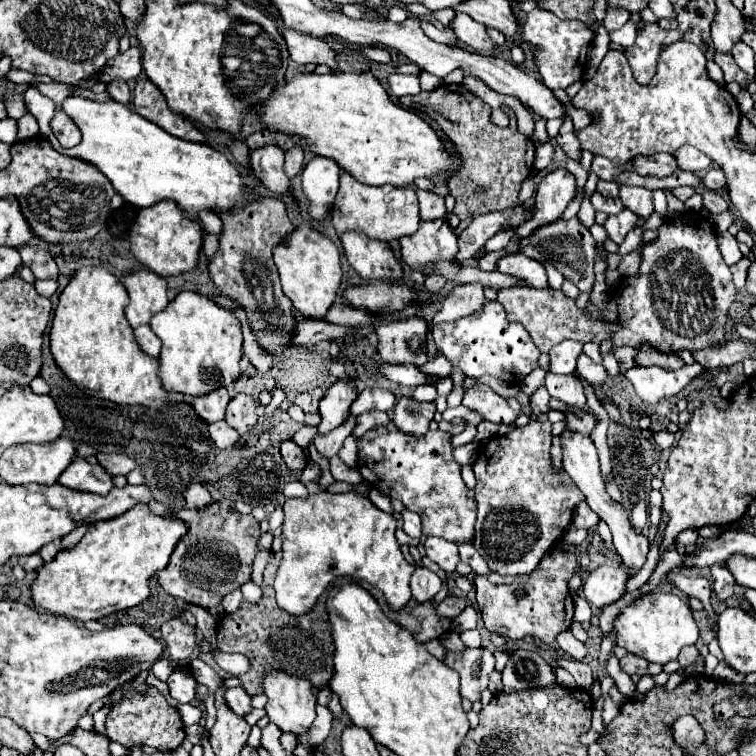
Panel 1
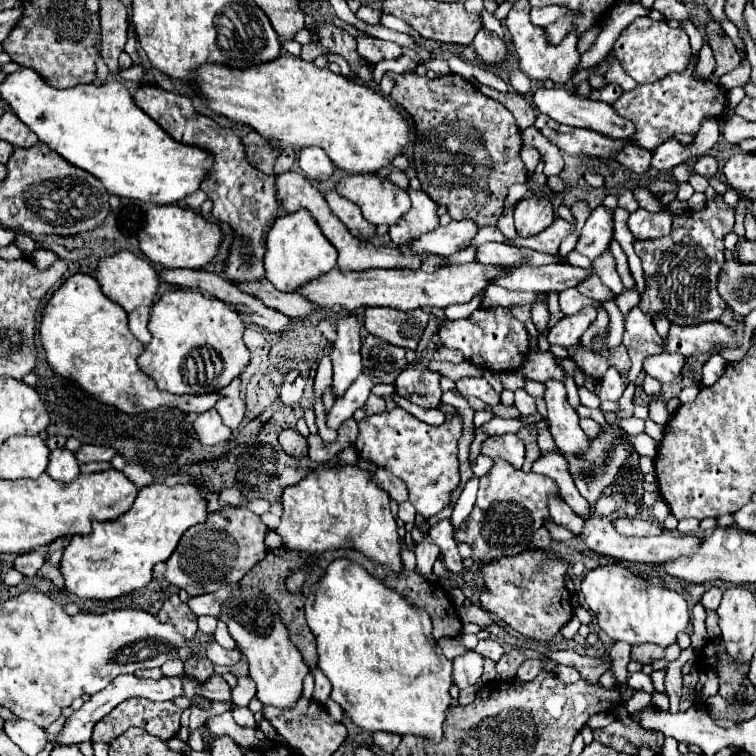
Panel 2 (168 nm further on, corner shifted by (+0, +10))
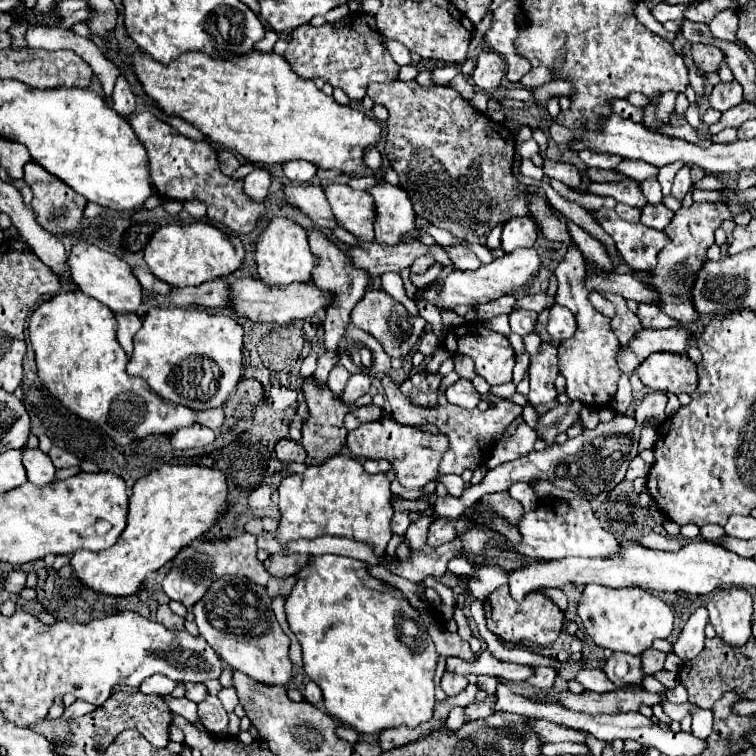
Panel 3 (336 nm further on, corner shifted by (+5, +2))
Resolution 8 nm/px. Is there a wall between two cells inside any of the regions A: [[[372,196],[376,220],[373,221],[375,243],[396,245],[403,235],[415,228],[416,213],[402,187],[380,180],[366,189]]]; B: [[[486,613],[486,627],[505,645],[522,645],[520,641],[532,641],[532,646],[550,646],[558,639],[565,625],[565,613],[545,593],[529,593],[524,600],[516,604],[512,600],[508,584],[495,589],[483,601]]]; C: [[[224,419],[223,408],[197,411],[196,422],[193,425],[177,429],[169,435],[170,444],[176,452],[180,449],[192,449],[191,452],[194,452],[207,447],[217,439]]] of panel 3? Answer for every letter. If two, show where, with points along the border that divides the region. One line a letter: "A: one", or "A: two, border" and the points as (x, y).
A: one
B: one
C: two, border (195, 422), (207, 426), (217, 435)

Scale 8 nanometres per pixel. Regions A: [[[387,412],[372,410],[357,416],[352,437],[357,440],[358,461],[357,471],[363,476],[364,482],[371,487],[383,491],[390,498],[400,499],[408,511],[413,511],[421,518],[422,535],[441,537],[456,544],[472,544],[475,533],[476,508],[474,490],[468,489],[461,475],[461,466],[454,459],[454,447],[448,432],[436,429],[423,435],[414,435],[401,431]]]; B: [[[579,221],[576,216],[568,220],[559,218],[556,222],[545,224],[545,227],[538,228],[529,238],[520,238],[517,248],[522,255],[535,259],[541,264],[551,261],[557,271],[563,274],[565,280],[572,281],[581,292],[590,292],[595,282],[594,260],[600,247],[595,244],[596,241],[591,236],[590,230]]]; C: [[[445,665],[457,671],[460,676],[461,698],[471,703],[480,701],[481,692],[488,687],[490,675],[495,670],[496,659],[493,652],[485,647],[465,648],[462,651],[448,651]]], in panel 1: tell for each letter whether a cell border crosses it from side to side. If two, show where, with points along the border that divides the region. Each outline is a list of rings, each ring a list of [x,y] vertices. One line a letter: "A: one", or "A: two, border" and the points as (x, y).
A: two, border (390, 420), (384, 424), (373, 426), (357, 440)
B: one
C: one

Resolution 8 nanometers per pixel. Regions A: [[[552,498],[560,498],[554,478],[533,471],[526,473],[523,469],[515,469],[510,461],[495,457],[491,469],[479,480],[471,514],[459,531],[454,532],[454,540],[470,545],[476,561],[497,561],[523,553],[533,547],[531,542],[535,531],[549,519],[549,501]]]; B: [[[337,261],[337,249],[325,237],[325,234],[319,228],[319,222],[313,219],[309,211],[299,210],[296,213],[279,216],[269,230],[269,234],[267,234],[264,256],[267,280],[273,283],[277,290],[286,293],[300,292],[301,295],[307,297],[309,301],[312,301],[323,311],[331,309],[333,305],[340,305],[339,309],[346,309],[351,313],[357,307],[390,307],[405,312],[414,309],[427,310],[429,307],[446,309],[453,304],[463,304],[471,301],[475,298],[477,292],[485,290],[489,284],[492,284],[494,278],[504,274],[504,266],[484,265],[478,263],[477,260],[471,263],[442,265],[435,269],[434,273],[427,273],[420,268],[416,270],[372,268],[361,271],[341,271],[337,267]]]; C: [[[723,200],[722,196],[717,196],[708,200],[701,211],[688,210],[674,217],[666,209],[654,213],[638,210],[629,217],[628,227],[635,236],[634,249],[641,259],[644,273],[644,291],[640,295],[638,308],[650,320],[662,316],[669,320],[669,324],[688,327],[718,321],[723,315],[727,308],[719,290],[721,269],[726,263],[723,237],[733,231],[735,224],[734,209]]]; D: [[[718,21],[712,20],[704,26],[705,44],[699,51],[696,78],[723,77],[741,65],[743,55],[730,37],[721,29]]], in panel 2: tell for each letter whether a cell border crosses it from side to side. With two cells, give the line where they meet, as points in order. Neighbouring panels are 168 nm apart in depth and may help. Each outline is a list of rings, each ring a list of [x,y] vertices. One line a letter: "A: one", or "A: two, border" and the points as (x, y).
A: one
B: two, border (336, 267), (331, 268), (319, 278), (313, 279), (300, 291)
C: two, border (674, 217), (667, 235), (635, 240)
D: two, border (705, 42), (710, 47), (715, 61), (712, 75)

